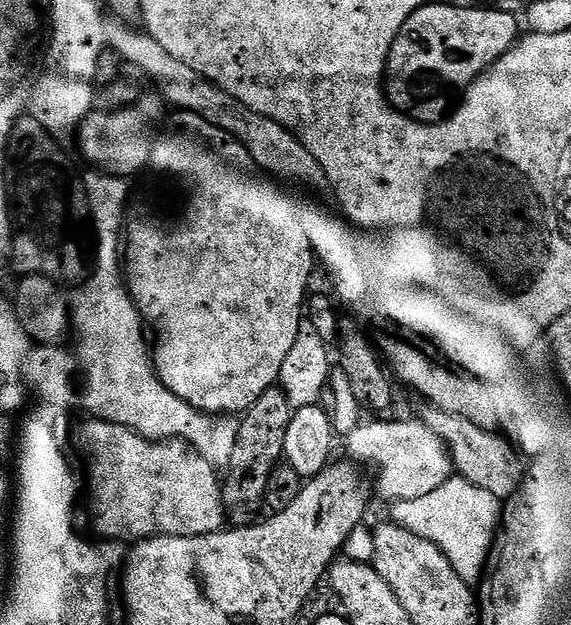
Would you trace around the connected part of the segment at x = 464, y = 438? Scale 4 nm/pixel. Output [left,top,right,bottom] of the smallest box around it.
[421,406,525,502]

